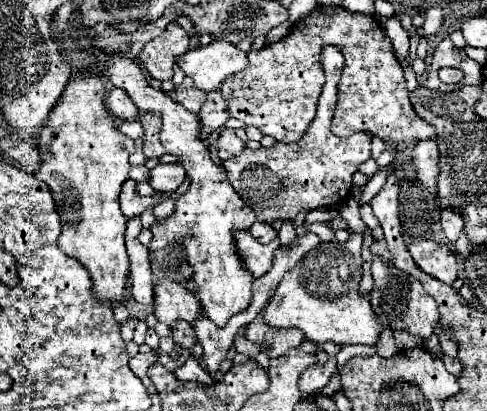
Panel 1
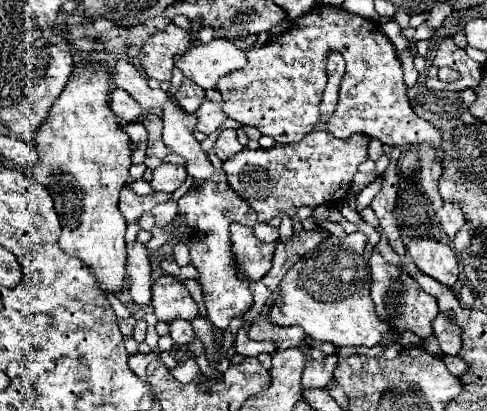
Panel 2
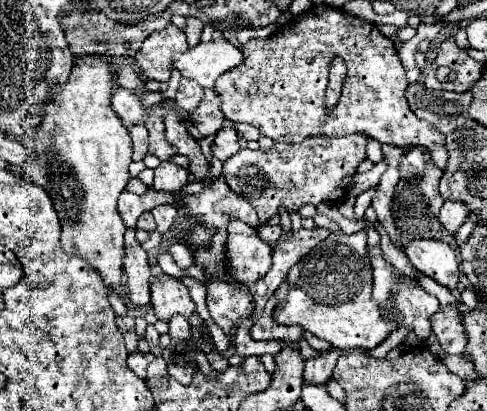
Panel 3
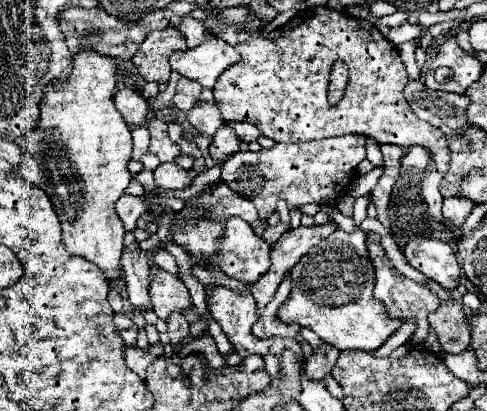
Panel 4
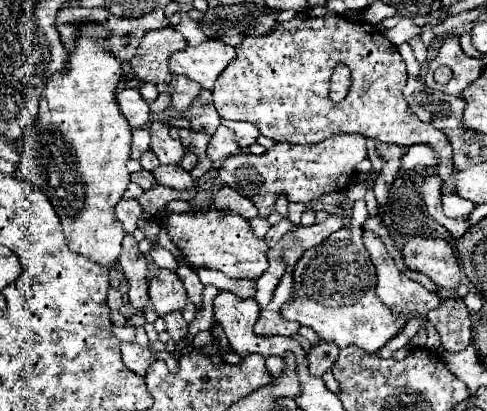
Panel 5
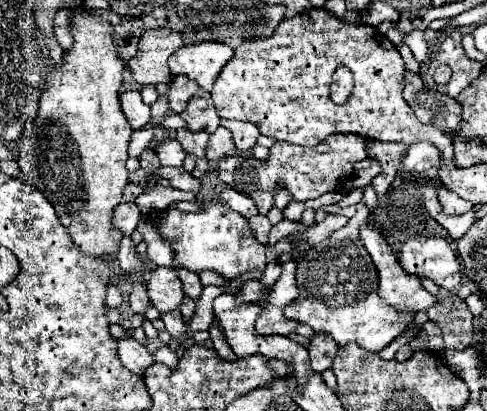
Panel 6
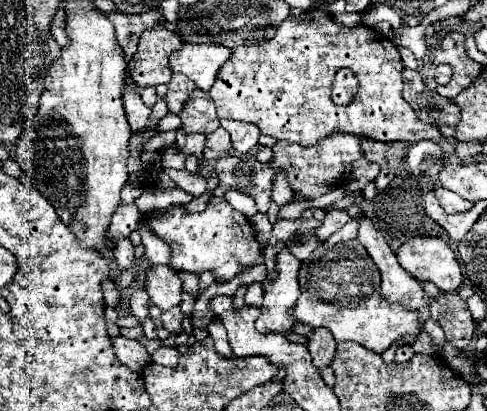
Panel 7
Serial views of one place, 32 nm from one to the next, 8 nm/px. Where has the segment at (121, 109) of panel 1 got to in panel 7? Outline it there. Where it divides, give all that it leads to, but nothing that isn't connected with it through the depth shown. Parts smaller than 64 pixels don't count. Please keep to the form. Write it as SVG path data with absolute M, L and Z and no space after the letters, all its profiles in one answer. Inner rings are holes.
M126 92L122 100L124 100L130 128L132 128L132 132L138 132L142 126L146 126L148 116L150 116L150 108L140 100L140 94L136 94L136 92Z

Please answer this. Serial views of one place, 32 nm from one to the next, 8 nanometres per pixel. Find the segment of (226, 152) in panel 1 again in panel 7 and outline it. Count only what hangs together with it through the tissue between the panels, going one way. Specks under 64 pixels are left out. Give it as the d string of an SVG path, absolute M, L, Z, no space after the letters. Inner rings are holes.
M218 128L216 132L206 136L206 144L204 144L204 158L206 160L218 160L220 156L228 154L228 150L232 148L230 140L228 140L228 132L224 132L224 128Z

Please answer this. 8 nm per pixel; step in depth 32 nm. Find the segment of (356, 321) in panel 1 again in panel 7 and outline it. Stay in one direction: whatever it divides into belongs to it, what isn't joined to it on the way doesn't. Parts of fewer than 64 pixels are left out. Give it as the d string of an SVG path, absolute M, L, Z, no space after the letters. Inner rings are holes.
M360 216L352 218L352 222L332 234L324 246L314 250L312 260L302 262L302 294L292 314L298 322L308 324L310 328L330 328L336 342L352 340L376 354L382 354L392 344L414 344L424 322L420 322L416 310L406 310L404 306L382 298L380 272L366 248L356 240L358 222Z

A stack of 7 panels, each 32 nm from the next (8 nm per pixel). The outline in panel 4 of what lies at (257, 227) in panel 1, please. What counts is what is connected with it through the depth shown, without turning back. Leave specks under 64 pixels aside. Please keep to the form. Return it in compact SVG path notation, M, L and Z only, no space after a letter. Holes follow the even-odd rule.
M280 222L278 226L268 226L262 238L264 238L268 244L276 244L276 242L278 242L278 238L280 238L284 232L288 232L288 230L290 230L290 224Z

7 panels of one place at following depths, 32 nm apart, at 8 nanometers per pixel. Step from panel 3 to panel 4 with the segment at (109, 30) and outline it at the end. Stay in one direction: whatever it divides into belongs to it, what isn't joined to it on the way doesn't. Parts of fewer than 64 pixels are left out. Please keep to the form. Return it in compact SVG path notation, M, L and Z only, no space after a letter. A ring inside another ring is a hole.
M66 8L58 16L58 24L64 30L66 44L68 44L72 54L78 52L80 40L88 40L88 42L92 42L96 46L98 52L104 52L104 54L108 54L112 58L122 58L122 60L130 60L136 54L136 48L142 44L144 36L150 30L166 26L166 22L162 24L160 20L156 20L156 16L150 16L150 22L142 22L142 20L126 22L126 20L120 20L120 18L114 18L114 16L106 14L102 8L90 8L90 10L86 10L86 8Z

